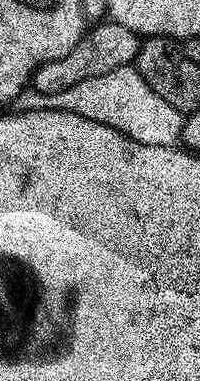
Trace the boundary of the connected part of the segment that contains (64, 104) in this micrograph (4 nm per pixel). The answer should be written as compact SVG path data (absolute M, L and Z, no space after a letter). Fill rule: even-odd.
M133 65L112 69L112 73L100 73L100 77L88 77L88 81L76 81L76 85L68 85L68 89L64 89L55 95L41 95L39 91L27 89L22 92L20 103L23 108L32 111L39 111L40 109L71 111L80 117L98 121L100 125L114 127L132 141L140 141L144 145L172 147L182 137L183 112L172 109L172 105L168 105L168 101L164 101L164 97L160 97L160 93L153 91L148 85L148 81L144 81L144 77L140 77L137 67Z

